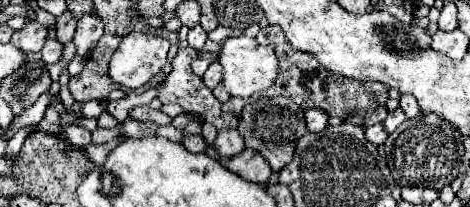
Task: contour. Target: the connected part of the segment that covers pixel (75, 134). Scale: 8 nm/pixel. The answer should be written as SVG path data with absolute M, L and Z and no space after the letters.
M65 126L65 133L68 140L76 146L86 146L91 142L92 134L81 126Z

